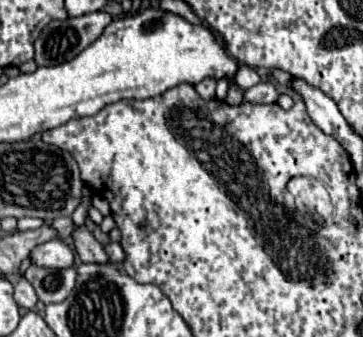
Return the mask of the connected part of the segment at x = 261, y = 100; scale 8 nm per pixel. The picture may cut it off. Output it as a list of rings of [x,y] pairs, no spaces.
[[[260,82],[244,92],[244,100],[248,102],[258,102],[258,104],[272,104],[278,100],[278,92],[270,82]]]

